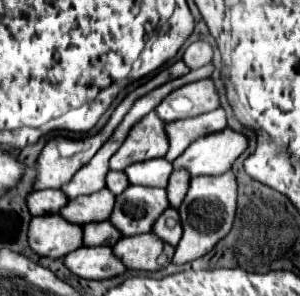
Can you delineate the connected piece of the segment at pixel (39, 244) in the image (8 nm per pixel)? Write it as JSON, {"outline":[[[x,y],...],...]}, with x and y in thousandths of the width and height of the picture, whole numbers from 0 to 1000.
{"outline":[[[203,726],[110,733],[97,760],[97,834],[123,861],[210,875],[277,828],[277,767],[230,753]]]}

